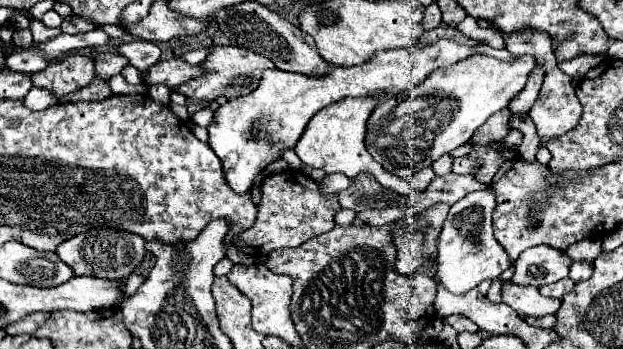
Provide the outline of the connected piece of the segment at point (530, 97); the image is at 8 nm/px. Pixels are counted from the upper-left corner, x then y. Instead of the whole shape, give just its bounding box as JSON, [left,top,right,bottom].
[508,68,542,114]

